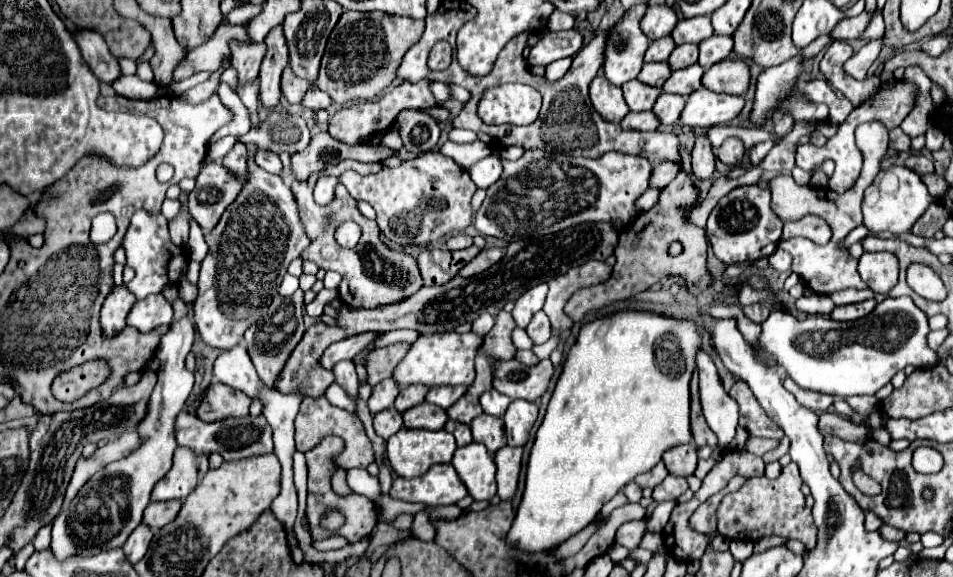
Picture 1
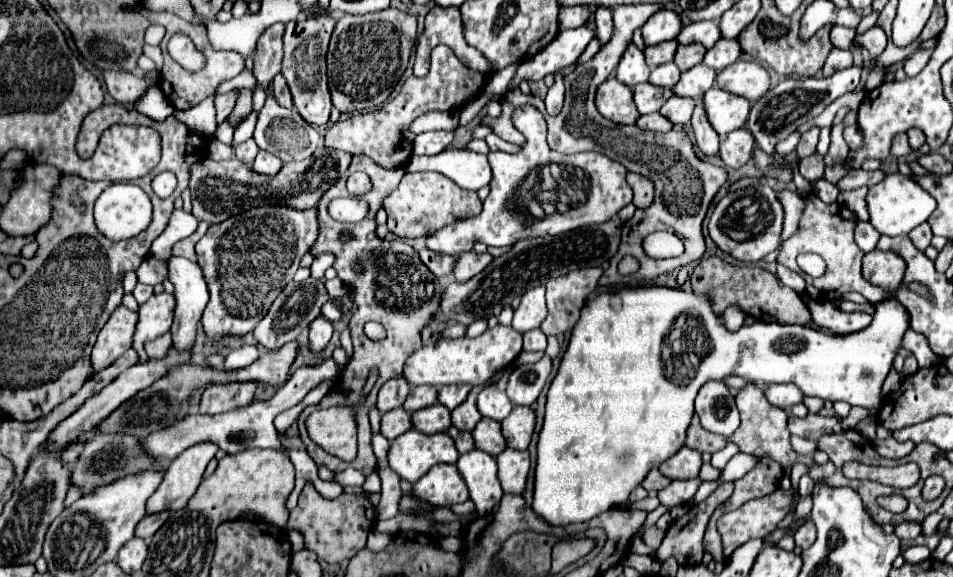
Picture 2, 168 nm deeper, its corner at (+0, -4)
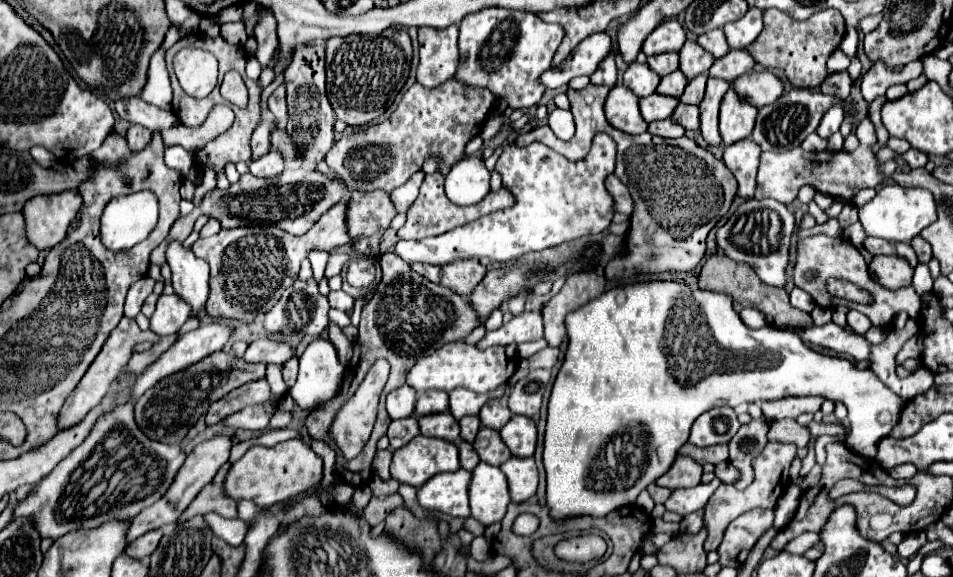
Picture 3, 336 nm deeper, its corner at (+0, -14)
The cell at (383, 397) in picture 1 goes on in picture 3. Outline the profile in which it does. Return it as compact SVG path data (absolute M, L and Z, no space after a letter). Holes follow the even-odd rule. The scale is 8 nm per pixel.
M408 384L396 388L386 398L386 410L388 410L392 420L412 416L414 406L416 406L416 390L412 386L408 386Z

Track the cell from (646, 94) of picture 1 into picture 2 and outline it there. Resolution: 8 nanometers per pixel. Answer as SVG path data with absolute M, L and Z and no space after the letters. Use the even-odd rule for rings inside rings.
M648 82L644 84L636 84L632 88L634 92L634 102L636 102L636 108L640 114L650 114L650 112L656 112L664 106L664 102L674 94L670 88L656 88Z

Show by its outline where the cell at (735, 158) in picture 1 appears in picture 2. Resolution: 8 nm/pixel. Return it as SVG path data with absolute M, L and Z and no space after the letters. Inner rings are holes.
M734 130L720 144L720 158L728 168L740 168L750 160L754 150L754 138L748 130Z

